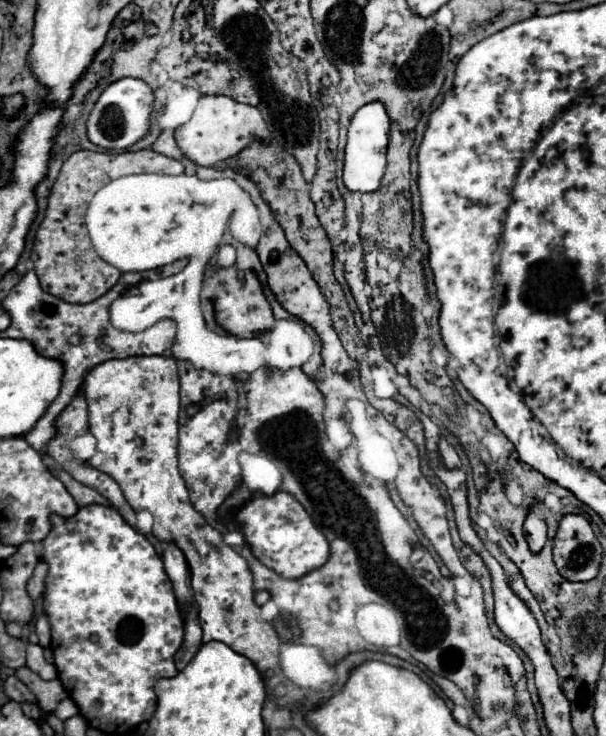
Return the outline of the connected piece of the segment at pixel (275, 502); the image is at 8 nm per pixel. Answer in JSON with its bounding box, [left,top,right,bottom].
[235,491,329,579]

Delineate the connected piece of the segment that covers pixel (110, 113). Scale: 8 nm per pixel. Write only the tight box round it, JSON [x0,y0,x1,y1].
[87,77,153,149]

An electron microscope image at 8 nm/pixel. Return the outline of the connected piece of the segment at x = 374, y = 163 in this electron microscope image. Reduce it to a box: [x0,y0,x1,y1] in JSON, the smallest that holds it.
[343,103,389,191]

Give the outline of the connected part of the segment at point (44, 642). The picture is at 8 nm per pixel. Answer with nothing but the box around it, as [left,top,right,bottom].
[35,615,51,647]

